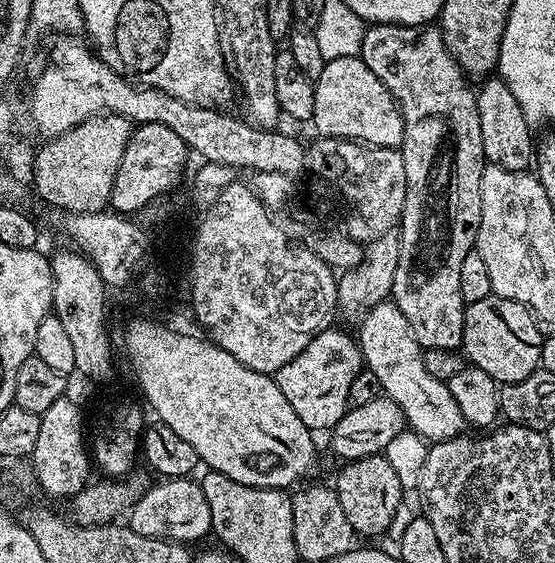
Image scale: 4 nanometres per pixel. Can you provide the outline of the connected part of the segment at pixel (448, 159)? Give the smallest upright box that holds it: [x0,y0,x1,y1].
[360,24,486,350]

